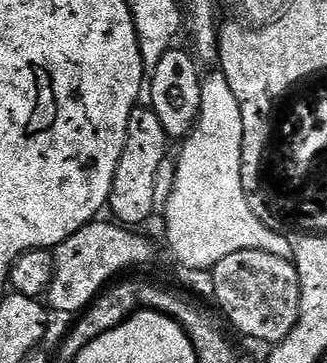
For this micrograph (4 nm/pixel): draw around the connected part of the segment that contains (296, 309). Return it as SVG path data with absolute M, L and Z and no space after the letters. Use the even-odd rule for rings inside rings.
M238 251L210 271L214 295L229 321L244 335L266 345L280 344L300 319L301 281L296 266L264 251Z

